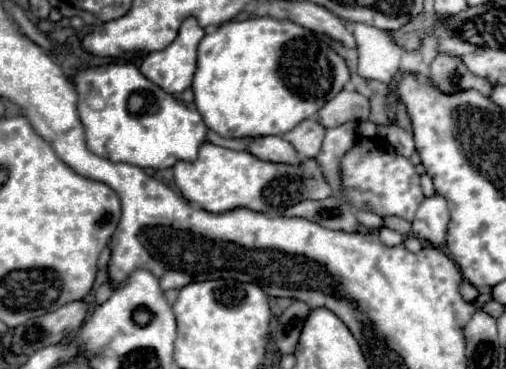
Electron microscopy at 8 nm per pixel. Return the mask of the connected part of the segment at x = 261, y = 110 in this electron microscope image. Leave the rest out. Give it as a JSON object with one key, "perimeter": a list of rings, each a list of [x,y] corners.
{"perimeter":[[[254,17],[246,21],[228,21],[217,28],[208,27],[198,45],[196,73],[192,81],[194,105],[200,111],[204,125],[220,137],[266,137],[284,135],[300,121],[318,113],[336,93],[344,89],[350,71],[344,59],[320,41],[312,31],[273,17]]]}

